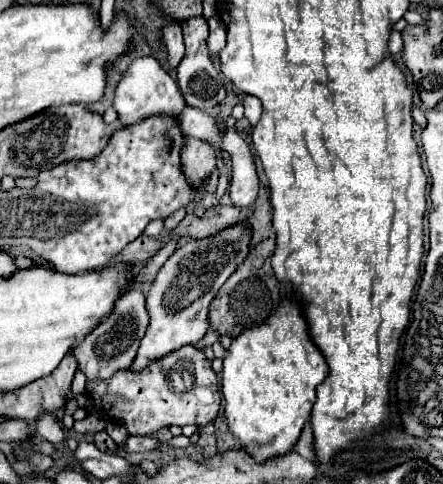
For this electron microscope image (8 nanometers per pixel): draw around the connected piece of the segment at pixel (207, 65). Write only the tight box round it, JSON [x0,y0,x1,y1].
[177,16,225,110]

